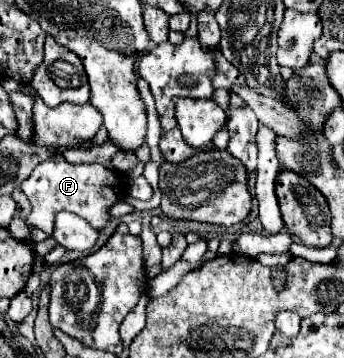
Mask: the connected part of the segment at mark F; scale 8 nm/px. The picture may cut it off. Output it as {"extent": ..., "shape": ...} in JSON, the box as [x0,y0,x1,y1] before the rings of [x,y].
{"extent":[23,155,123,234],"shape":[[[62,155],[51,157],[39,164],[31,176],[23,182],[23,192],[31,202],[31,214],[27,216],[29,230],[43,230],[47,234],[53,232],[55,214],[61,210],[75,212],[77,216],[85,218],[93,228],[101,230],[107,224],[107,208],[119,200],[119,192],[123,184],[119,182],[121,176],[109,172],[98,163],[73,165],[68,163]]]}

